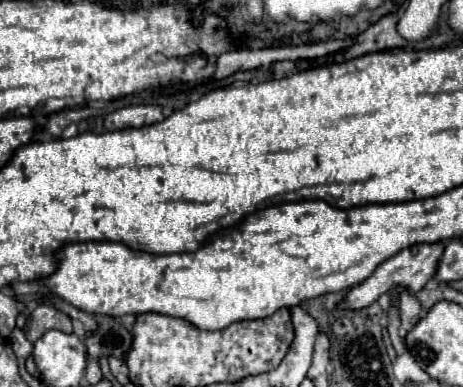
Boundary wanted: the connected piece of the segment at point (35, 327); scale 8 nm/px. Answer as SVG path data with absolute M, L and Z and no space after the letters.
M39 305L35 311L31 311L29 321L25 325L25 335L31 343L35 343L35 339L43 337L51 329L59 329L63 333L73 333L73 323L71 323L69 315L57 311L51 305Z

